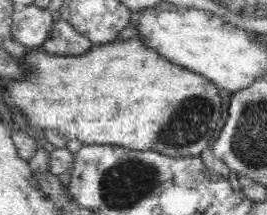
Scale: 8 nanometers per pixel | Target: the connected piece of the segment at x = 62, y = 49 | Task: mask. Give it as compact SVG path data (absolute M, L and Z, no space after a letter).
M59 18L55 20L45 42L43 49L50 50L51 54L57 55L77 55L89 50L94 43L86 36L79 34L69 22L62 22Z

